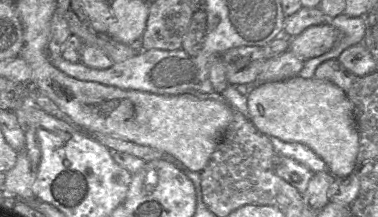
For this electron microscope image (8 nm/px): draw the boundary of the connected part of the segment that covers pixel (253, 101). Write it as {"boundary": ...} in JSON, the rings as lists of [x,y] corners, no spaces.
{"boundary":[[[290,77],[280,81],[256,84],[246,95],[248,118],[263,134],[283,142],[300,143],[325,161],[336,178],[355,172],[359,133],[354,107],[344,91],[335,84],[312,78]]]}

